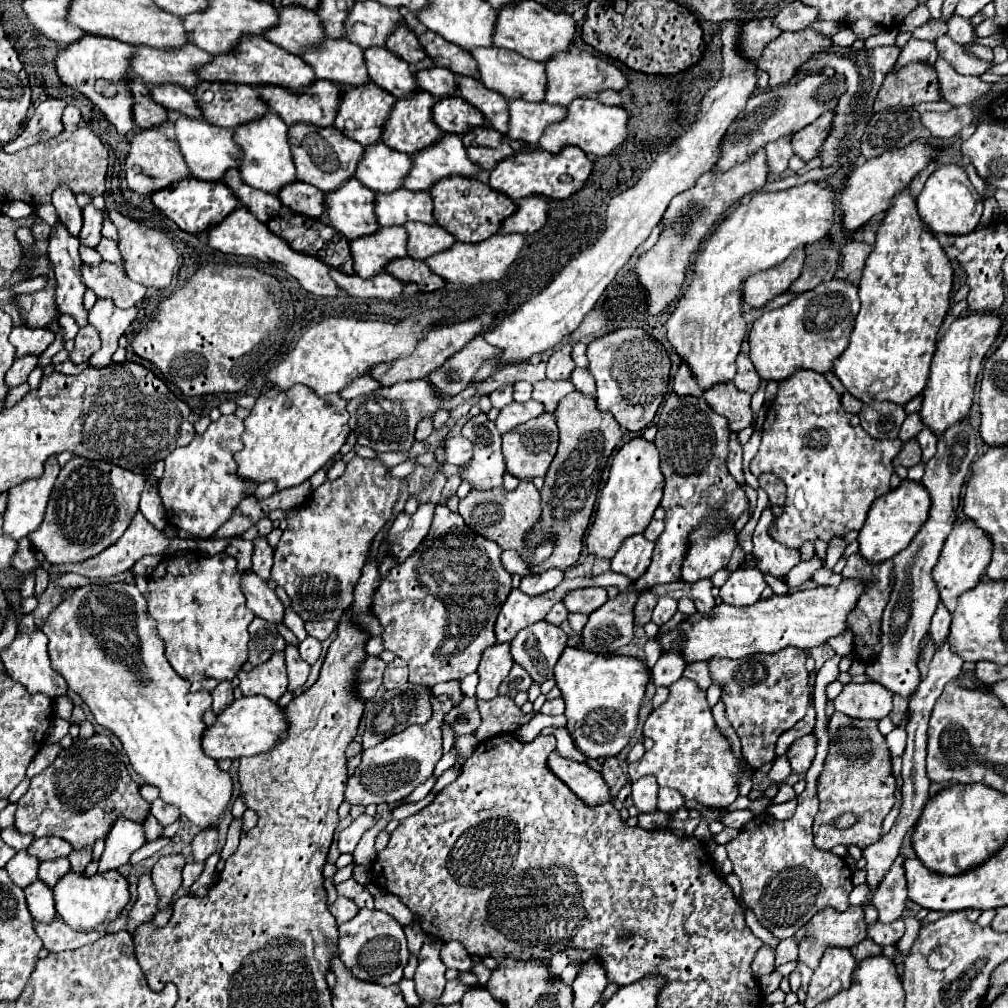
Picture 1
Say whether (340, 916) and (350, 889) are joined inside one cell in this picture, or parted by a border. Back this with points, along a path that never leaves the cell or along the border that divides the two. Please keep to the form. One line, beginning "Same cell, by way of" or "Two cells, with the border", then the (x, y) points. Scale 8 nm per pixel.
Two cells, with the border (339, 896), (344, 896), (345, 898), (352, 900), (360, 909)

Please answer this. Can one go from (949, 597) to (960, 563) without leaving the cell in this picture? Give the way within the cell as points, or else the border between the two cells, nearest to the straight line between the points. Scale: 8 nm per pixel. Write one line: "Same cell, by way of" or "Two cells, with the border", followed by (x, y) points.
Same cell, by way of (960, 580)

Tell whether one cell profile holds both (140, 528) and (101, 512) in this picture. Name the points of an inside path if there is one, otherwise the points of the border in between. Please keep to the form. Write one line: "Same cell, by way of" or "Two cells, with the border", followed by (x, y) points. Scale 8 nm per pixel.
Two cells, with the border (110, 546), (115, 545), (115, 542), (118, 542), (119, 538), (123, 537), (125, 530), (130, 526), (132, 519), (139, 511)

